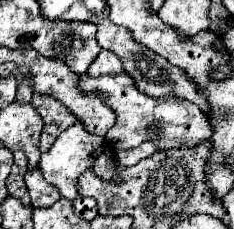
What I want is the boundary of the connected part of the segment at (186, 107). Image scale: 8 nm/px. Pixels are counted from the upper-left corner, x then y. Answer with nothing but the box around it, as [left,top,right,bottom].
[79,74,211,152]

